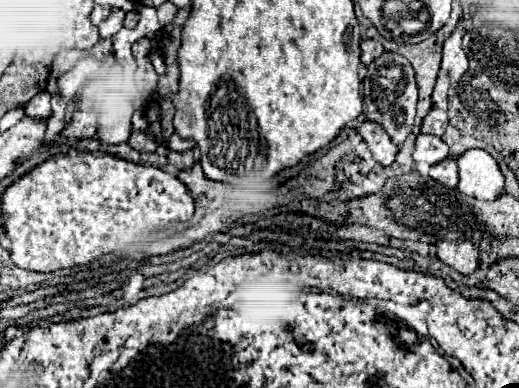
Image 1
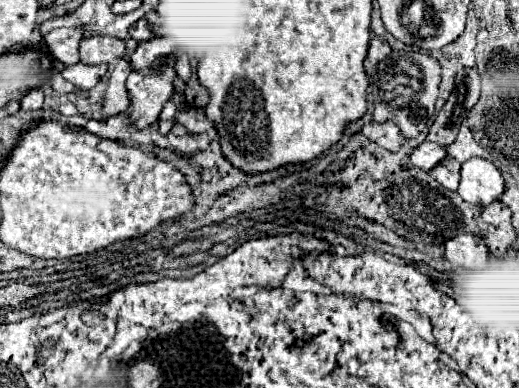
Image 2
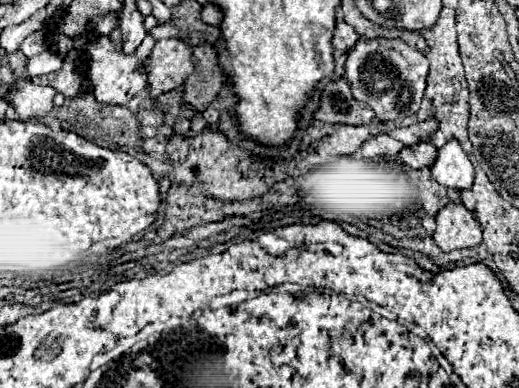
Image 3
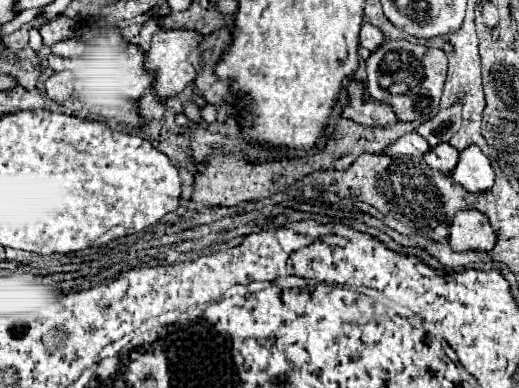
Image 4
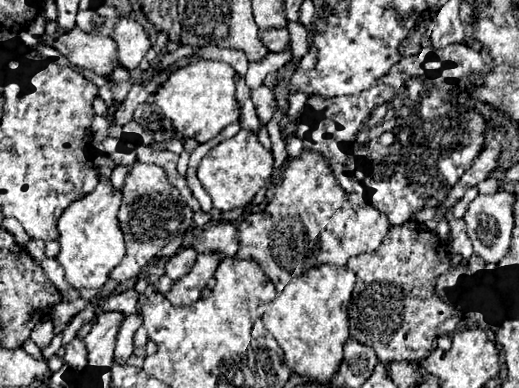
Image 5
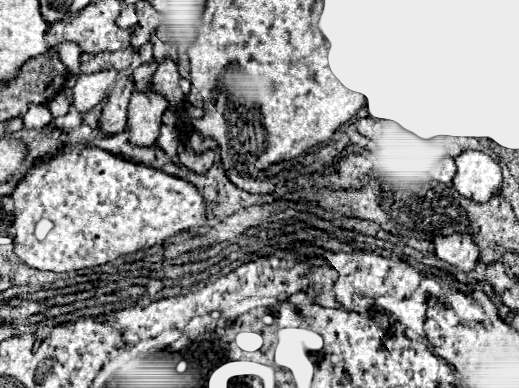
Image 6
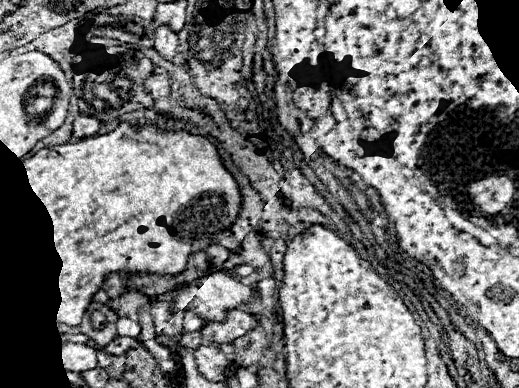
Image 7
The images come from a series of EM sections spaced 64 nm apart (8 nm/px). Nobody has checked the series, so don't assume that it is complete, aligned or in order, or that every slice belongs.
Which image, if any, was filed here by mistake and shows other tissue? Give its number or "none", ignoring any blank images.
5

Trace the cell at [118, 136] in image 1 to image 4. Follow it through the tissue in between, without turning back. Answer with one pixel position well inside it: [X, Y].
[175, 56]

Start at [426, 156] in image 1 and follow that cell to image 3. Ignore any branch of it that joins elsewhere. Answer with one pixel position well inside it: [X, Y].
[384, 146]

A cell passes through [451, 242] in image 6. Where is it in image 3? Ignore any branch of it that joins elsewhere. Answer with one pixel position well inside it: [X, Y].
[456, 229]

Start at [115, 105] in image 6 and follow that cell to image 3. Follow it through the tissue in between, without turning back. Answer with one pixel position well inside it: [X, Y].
[116, 78]

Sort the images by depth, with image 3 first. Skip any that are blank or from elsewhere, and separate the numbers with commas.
3, 4, 7, 2, 6, 1

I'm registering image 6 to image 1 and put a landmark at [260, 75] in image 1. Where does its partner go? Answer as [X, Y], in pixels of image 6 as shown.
[266, 70]

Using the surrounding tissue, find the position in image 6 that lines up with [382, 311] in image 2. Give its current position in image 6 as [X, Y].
[374, 301]

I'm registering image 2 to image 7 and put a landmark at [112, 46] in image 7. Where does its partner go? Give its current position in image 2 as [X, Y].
[438, 99]

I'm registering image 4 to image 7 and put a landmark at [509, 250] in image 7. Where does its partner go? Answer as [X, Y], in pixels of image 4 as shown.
[88, 369]

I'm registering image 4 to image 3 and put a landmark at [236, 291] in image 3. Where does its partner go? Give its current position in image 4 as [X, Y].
[250, 280]

